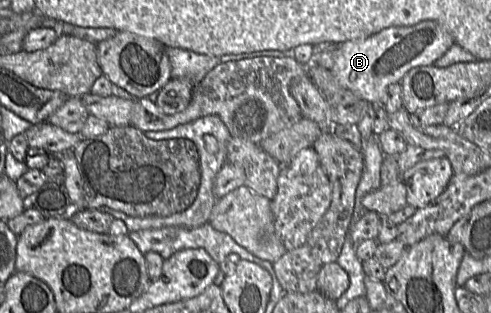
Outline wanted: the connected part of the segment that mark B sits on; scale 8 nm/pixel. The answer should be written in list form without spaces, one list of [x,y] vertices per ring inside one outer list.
[[[435,21],[413,26],[385,28],[365,39],[338,44],[330,69],[337,82],[356,96],[374,105],[385,105],[390,84],[401,82],[412,68],[432,65],[454,44],[452,35]]]

